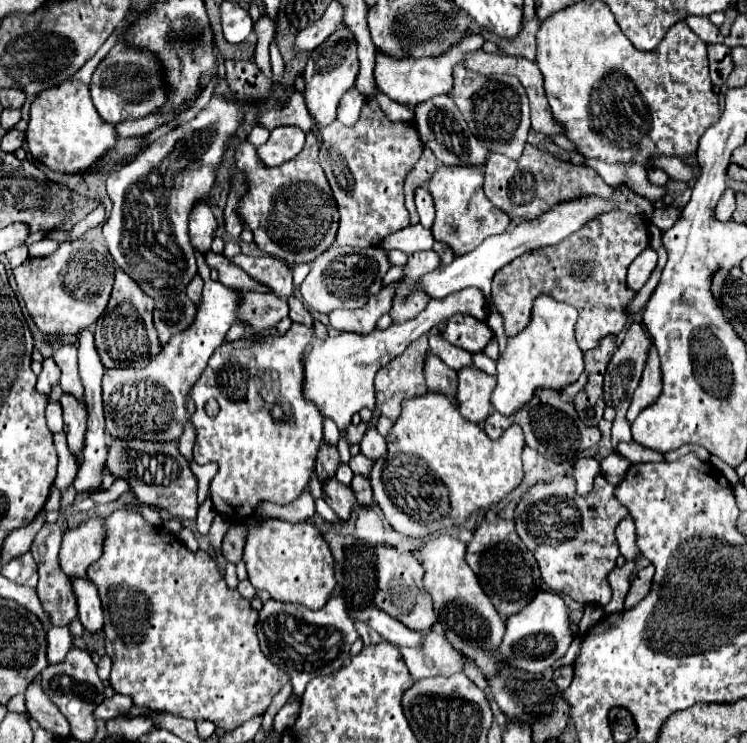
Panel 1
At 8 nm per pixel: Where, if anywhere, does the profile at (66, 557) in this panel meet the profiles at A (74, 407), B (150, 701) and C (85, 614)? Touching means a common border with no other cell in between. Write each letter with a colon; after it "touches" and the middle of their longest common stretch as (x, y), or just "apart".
A: apart
B: touches (101, 548)
C: touches (78, 577)

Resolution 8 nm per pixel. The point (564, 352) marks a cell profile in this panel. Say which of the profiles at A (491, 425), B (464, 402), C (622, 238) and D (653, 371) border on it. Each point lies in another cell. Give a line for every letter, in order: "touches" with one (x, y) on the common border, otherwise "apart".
A: touches (526, 403)
B: touches (492, 393)
C: touches (559, 301)
D: apart

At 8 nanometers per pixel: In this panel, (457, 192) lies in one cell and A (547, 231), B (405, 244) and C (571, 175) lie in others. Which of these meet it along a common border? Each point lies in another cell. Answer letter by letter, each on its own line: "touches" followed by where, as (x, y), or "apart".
A: touches (484, 240)
B: touches (432, 235)
C: touches (490, 201)

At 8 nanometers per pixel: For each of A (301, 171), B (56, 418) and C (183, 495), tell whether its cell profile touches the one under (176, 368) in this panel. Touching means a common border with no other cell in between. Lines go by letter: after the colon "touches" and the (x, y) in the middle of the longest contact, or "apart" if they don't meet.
A: apart
B: apart
C: touches (141, 440)

